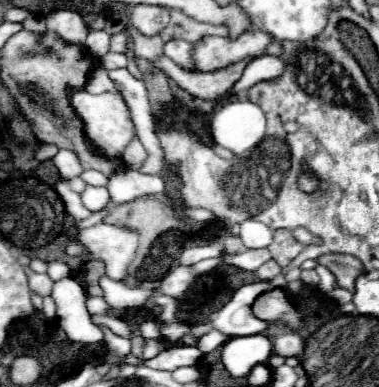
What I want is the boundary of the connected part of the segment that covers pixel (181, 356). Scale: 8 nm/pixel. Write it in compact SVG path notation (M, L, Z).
M171 347L171 349L165 349L161 351L155 359L151 361L141 361L133 355L129 355L125 359L125 363L133 363L133 365L149 365L153 369L165 369L165 371L173 371L177 367L183 367L183 365L195 365L201 357L201 351L197 347Z

